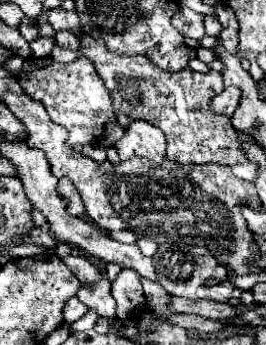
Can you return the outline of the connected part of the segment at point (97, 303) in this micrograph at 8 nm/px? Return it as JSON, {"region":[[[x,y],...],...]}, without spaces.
{"region":[[[107,278],[95,282],[95,284],[87,284],[79,290],[77,298],[89,306],[91,310],[95,310],[99,316],[107,318],[107,320],[113,320],[117,314],[115,314],[115,298],[111,296],[111,282]]]}

